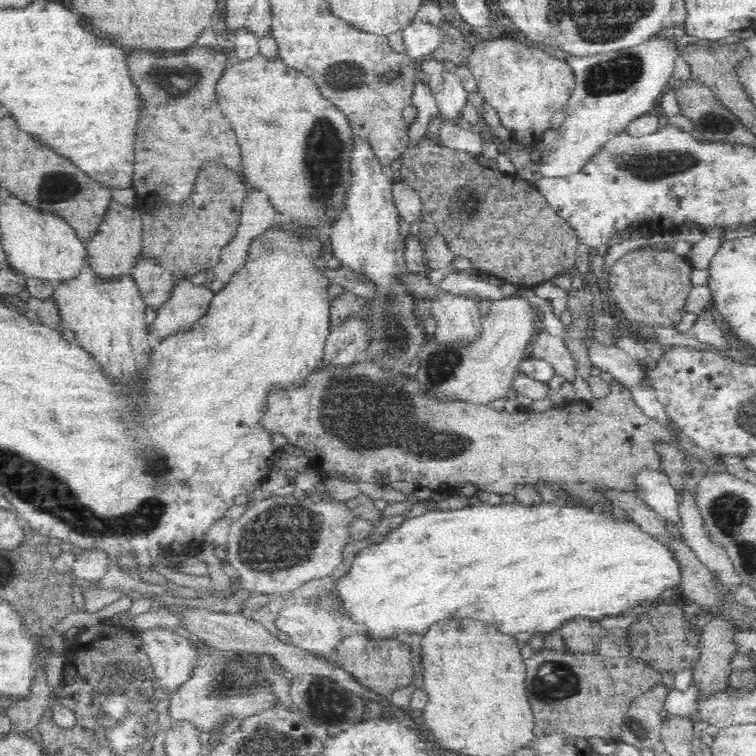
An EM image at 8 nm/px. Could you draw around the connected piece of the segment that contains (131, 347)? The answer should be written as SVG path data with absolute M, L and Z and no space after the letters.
M86 252L80 274L70 280L58 282L52 297L59 310L60 328L72 330L77 343L90 354L94 354L106 374L116 382L124 383L132 382L140 374L150 358L151 347L144 318L147 304L131 273L102 278L91 269Z

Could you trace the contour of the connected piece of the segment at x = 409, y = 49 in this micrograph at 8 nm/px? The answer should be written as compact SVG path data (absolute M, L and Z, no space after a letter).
M417 16L406 28L402 29L402 36L405 52L416 62L430 56L442 42L440 27L422 21Z

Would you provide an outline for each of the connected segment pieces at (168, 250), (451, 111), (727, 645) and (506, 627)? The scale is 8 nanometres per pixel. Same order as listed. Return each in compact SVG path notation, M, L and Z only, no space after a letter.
M204 164L194 180L190 196L184 202L172 203L164 210L154 202L156 206L152 210L140 210L144 232L139 259L154 259L163 269L172 274L178 273L184 279L200 270L208 271L220 260L221 250L236 238L248 191L248 183L242 182L242 176L224 168L224 164Z
M442 71L431 75L431 80L429 87L440 108L439 117L457 123L469 96L460 77L456 73Z
M716 618L700 632L699 658L693 667L693 678L702 696L728 685L730 662L737 652L734 643L735 623L728 618Z
M473 501L471 505L458 510L437 510L427 511L425 514L413 518L405 518L399 527L392 529L379 543L371 544L360 549L344 576L335 582L337 594L348 616L352 618L341 618L351 623L354 627L366 624L368 626L368 634L374 640L382 640L382 638L392 638L398 632L412 632L412 634L426 634L426 630L440 620L446 618L478 618L478 620L486 620L488 624L494 624L498 630L502 630L504 634L518 634L519 632L549 633L559 629L565 622L572 620L574 617L584 617L592 619L601 619L605 616L620 616L628 612L628 610L637 609L642 602L650 602L657 605L660 602L659 594L664 590L682 588L682 572L675 552L669 548L669 544L665 544L663 540L658 540L653 534L648 534L642 530L639 524L625 517L624 520L618 521L614 516L606 516L600 508L586 505L576 506L573 503L543 503L540 502L536 506L524 506L522 503L505 503L502 504L486 504Z

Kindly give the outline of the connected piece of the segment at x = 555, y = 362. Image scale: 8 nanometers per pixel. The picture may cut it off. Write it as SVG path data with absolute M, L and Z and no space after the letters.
M541 323L539 327L540 332L533 345L530 345L528 356L550 363L554 374L564 377L568 382L573 382L576 361L566 347L563 336L551 335Z

